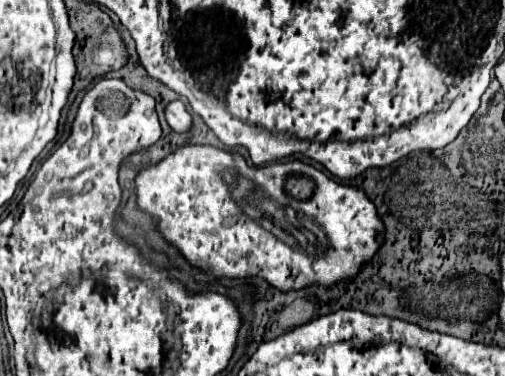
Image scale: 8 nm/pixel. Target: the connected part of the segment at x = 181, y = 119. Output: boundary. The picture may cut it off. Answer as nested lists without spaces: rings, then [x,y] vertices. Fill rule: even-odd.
[[[180,100],[166,106],[166,120],[174,132],[188,132],[192,128],[192,116]]]

